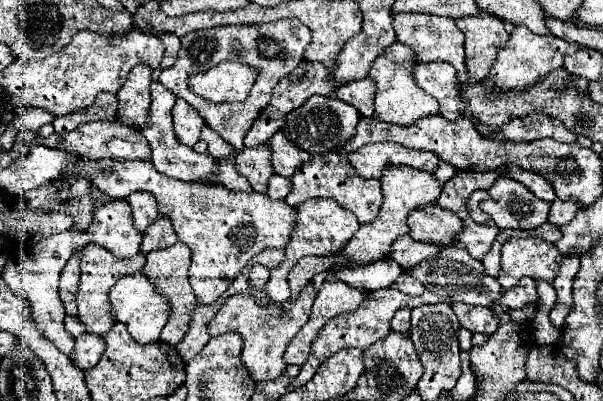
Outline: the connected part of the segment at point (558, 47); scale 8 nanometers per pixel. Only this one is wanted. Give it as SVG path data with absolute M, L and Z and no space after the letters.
M514 26L508 42L498 50L494 66L486 80L494 82L496 92L522 92L524 88L536 84L542 76L548 76L552 70L562 68L562 60L566 54L576 52L578 44L568 44L556 36L536 36L526 26Z

